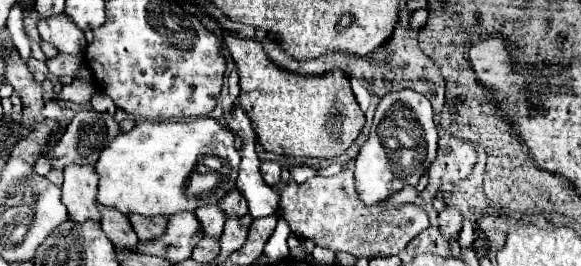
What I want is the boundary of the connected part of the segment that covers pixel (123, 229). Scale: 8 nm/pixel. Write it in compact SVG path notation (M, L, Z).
M96 202L96 206L102 214L102 230L106 232L106 236L110 236L110 240L114 244L122 244L124 248L130 250L138 242L138 236L132 230L132 224L130 224L128 216L124 216L116 208L106 208L100 202Z

